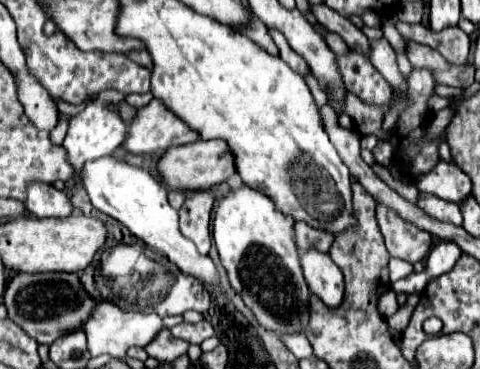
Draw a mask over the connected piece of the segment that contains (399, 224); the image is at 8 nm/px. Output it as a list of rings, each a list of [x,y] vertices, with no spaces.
[[[379,204],[377,206],[377,224],[385,238],[385,246],[391,256],[401,258],[409,264],[425,260],[431,250],[431,236],[413,224],[407,224],[395,210]]]

